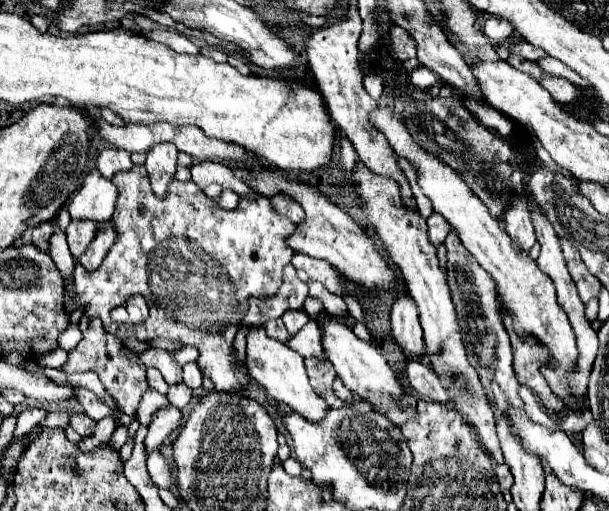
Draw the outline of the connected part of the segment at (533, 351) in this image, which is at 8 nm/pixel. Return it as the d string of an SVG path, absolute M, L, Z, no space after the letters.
M503 309L503 323L505 329L511 337L511 347L513 347L513 369L519 375L519 383L527 385L533 389L533 393L541 399L543 407L549 413L559 413L565 405L559 397L553 395L551 387L547 385L545 377L541 375L541 365L547 363L547 351L531 337L523 337L519 339L511 327L511 317L507 315L507 311Z

